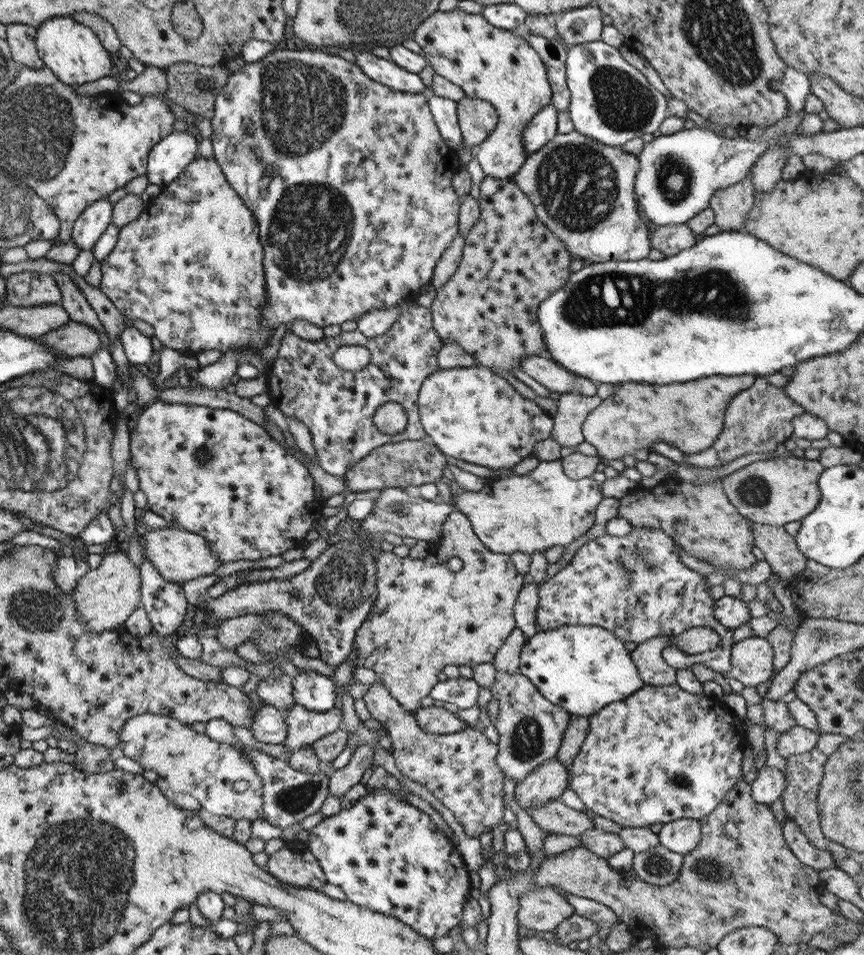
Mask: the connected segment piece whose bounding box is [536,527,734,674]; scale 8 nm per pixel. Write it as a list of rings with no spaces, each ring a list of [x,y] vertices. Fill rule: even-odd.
[[[640,527],[640,529],[632,528],[632,531],[627,536],[610,536],[610,535],[602,535],[593,541],[588,541],[584,545],[582,545],[576,551],[575,555],[571,559],[571,561],[566,564],[559,572],[557,572],[552,578],[548,581],[539,585],[539,603],[536,609],[536,622],[539,626],[539,630],[548,630],[549,628],[556,628],[557,626],[562,626],[563,624],[581,624],[582,626],[598,626],[609,630],[614,636],[617,636],[620,640],[625,642],[636,642],[637,644],[642,644],[647,640],[656,637],[664,637],[666,640],[666,646],[663,648],[662,656],[663,659],[669,664],[668,666],[672,666],[674,670],[683,670],[683,669],[691,669],[693,664],[700,663],[703,664],[704,667],[707,667],[715,672],[720,674],[724,674],[730,671],[731,668],[731,648],[734,643],[732,641],[733,629],[726,628],[723,624],[720,624],[713,613],[713,606],[715,601],[710,597],[709,587],[706,585],[704,578],[699,573],[690,570],[690,568],[686,567],[682,561],[678,558],[678,549],[681,549],[680,546],[677,546],[675,542],[668,536],[664,531],[660,531],[660,529],[652,529],[648,527]],[[694,627],[708,627],[717,632],[720,635],[719,645],[716,646],[714,650],[707,650],[706,652],[701,652],[700,654],[688,654],[684,652],[678,645],[675,645],[672,642],[674,637],[682,634],[685,630]]]

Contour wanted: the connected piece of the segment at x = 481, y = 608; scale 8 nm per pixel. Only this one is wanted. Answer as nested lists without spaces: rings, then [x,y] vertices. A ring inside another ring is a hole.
[[[453,510],[452,514],[446,518],[446,522],[442,526],[440,538],[441,542],[439,543],[438,550],[436,550],[436,554],[430,554],[424,559],[412,559],[410,556],[402,558],[401,556],[396,556],[394,553],[385,551],[378,554],[378,560],[376,560],[377,599],[371,610],[371,615],[358,629],[355,643],[353,644],[353,649],[357,650],[358,654],[358,667],[374,670],[380,676],[383,685],[389,690],[389,693],[408,712],[413,712],[420,707],[420,699],[431,693],[432,687],[438,682],[438,673],[445,666],[467,666],[474,669],[478,664],[492,663],[498,649],[505,643],[505,640],[510,636],[514,628],[517,627],[514,618],[514,605],[516,604],[521,588],[524,586],[522,583],[524,575],[517,571],[511,555],[498,554],[497,552],[488,550],[476,534],[474,534],[468,518],[456,510]],[[452,556],[458,556],[460,560],[463,560],[463,567],[458,572],[452,571],[448,567],[448,560]]]

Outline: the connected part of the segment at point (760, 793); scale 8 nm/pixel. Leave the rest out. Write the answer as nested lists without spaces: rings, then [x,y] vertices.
[[[763,766],[751,784],[752,798],[758,804],[771,805],[774,800],[778,800],[786,786],[784,773],[776,767]]]

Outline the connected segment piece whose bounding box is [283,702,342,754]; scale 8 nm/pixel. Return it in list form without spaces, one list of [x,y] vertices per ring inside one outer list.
[[[295,702],[289,710],[285,710],[284,716],[288,736],[283,743],[290,748],[292,754],[337,731],[342,721],[342,709],[337,705],[326,712],[314,713]]]

